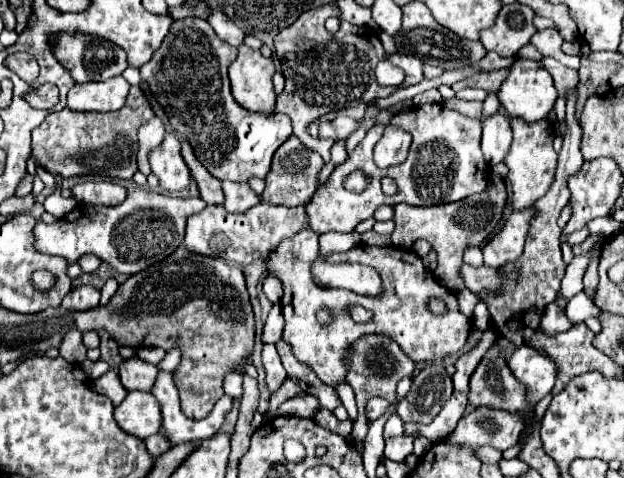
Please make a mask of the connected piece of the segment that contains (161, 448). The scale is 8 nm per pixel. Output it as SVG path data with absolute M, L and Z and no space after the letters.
M155 434L155 436L147 438L147 440L145 440L145 444L147 444L147 450L151 452L151 456L153 456L153 458L157 458L159 454L163 454L163 452L167 452L167 450L171 448L163 434Z

